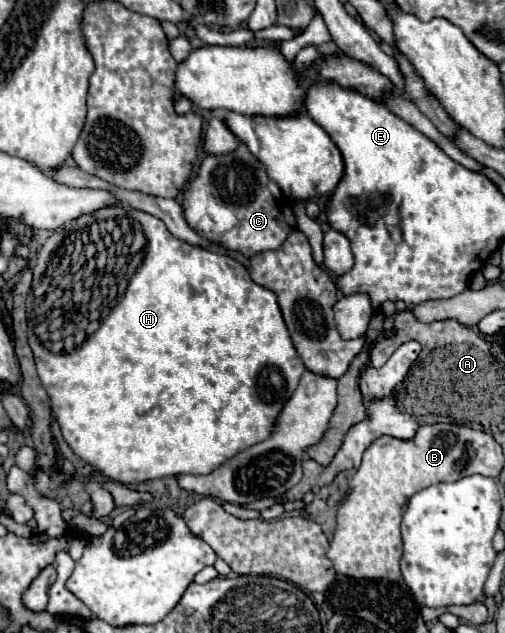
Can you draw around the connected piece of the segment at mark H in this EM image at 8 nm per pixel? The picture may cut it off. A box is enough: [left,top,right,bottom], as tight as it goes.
[26,209,306,485]

